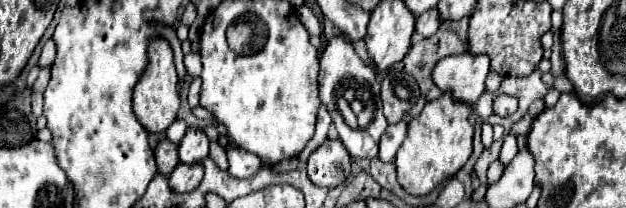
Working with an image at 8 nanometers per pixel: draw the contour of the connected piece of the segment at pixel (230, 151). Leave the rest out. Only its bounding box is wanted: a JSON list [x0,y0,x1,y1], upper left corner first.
[225,142,261,178]

